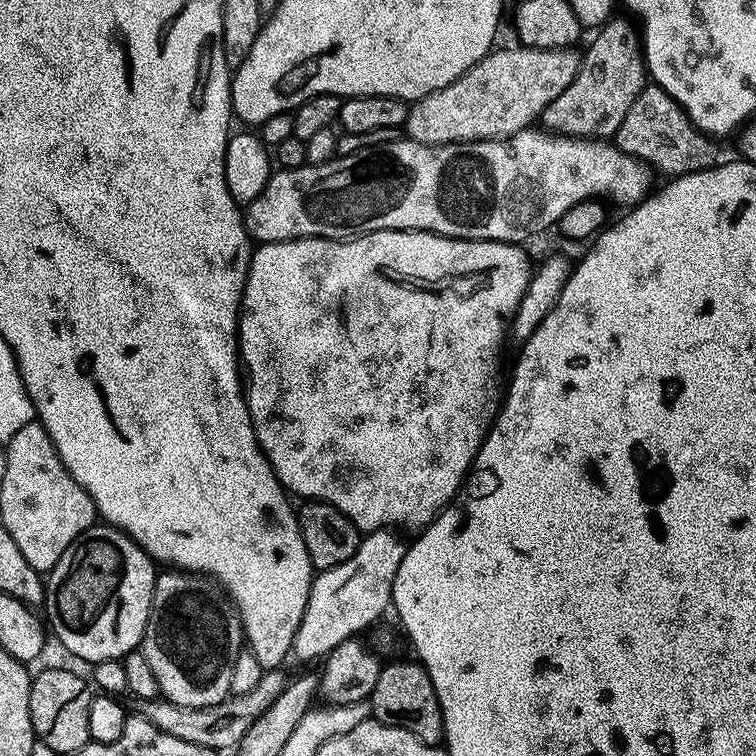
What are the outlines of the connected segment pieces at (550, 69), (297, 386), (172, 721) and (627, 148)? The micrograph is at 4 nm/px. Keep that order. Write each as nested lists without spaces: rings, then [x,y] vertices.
[[[497,47],[473,68],[466,70],[466,74],[450,82],[450,86],[434,90],[415,101],[409,107],[403,126],[407,139],[423,144],[503,140],[505,136],[535,125],[546,106],[550,106],[550,102],[554,102],[570,82],[574,82],[582,56],[575,47],[515,47]]]
[[[391,228],[381,232],[368,232],[364,236],[354,236],[347,240],[326,240],[318,236],[306,236],[302,240],[269,240],[261,243],[253,251],[240,305],[240,330],[238,333],[244,401],[248,404],[248,413],[252,419],[256,441],[259,442],[264,456],[270,462],[274,474],[289,493],[297,492],[300,498],[324,500],[328,504],[334,505],[338,510],[342,510],[342,514],[346,514],[350,518],[350,522],[354,522],[354,526],[364,534],[392,530],[397,527],[395,524],[401,524],[404,528],[420,530],[431,524],[433,518],[441,510],[447,508],[449,502],[456,497],[457,492],[461,491],[471,466],[476,461],[478,450],[484,439],[488,437],[488,429],[492,427],[496,413],[500,411],[502,384],[496,381],[500,376],[500,351],[504,348],[504,336],[506,340],[509,335],[512,315],[518,310],[522,296],[526,294],[528,279],[532,277],[534,271],[533,265],[531,263],[528,265],[528,256],[522,249],[520,244],[507,244],[497,240],[456,240],[453,236],[437,236],[434,232],[413,232]]]
[[[272,668],[265,671],[258,685],[252,691],[235,693],[228,699],[216,703],[214,707],[188,708],[178,707],[163,698],[137,701],[136,707],[139,715],[144,716],[148,722],[152,722],[160,730],[171,734],[174,738],[181,738],[194,745],[206,746],[217,752],[231,751],[239,747],[242,738],[248,732],[250,726],[255,724],[259,717],[273,704],[283,690],[284,678],[281,669]]]
[[[646,86],[638,98],[634,98],[634,106],[626,110],[626,118],[622,118],[622,126],[618,126],[614,143],[627,156],[644,161],[657,173],[665,172],[668,178],[715,168],[718,163],[717,141],[695,128],[681,104],[666,94],[666,90],[655,86]]]

